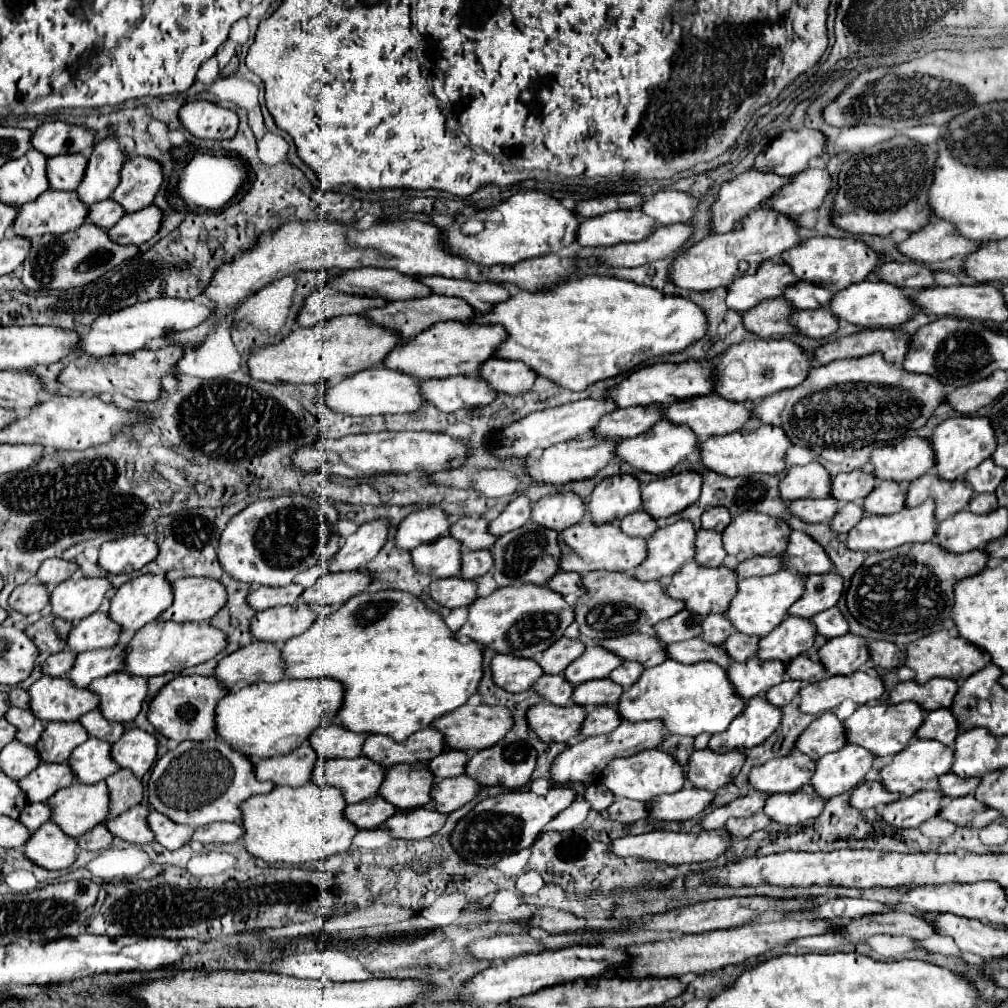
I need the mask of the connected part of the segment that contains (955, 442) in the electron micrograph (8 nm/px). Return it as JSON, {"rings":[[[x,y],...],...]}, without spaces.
{"rings":[[[955,416],[943,420],[933,430],[933,442],[931,448],[935,452],[935,468],[939,478],[943,480],[959,480],[965,476],[967,470],[979,466],[985,458],[989,458],[995,450],[995,434],[987,418],[971,418],[971,416]]]}

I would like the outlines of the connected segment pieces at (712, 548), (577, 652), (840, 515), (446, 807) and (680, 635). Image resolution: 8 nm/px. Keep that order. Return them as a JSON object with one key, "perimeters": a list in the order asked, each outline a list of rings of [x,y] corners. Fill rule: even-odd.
{"perimeters":[[[[699,530],[695,536],[695,562],[699,566],[721,566],[725,560],[721,534],[713,530]]],[[[561,638],[553,646],[549,646],[545,654],[537,658],[537,664],[545,674],[561,674],[575,658],[583,654],[583,650],[585,650],[585,644],[581,640]]],[[[847,502],[847,504],[841,504],[841,508],[837,510],[837,514],[829,522],[829,526],[837,534],[847,534],[861,520],[861,516],[863,516],[861,506],[857,506],[855,502]]],[[[465,774],[457,776],[457,778],[441,780],[431,790],[431,806],[435,810],[439,810],[441,814],[449,814],[449,812],[465,806],[467,802],[471,802],[475,798],[477,788],[479,788],[479,784]]],[[[681,610],[677,616],[661,620],[657,626],[653,626],[653,630],[655,636],[665,644],[683,642],[701,634],[701,622],[703,618],[699,614],[689,614],[689,610]]]]}

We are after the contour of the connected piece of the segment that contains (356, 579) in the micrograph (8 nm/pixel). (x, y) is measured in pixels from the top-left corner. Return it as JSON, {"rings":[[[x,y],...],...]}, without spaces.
{"rings":[[[363,570],[355,572],[325,572],[311,588],[305,588],[301,598],[309,606],[339,608],[351,596],[363,592],[371,584],[371,576]]]}

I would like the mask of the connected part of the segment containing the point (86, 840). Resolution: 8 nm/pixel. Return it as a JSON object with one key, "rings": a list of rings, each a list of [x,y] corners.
{"rings":[[[97,824],[93,830],[83,834],[81,838],[77,838],[77,846],[79,846],[79,850],[99,852],[99,850],[105,850],[111,844],[111,840],[113,840],[113,834],[105,828],[105,824]]]}

